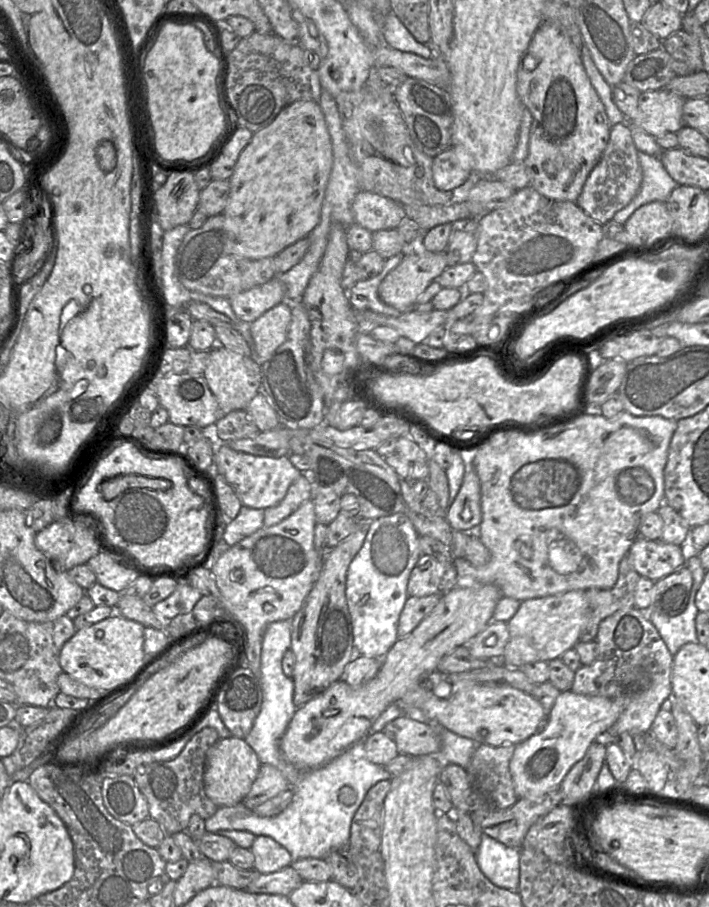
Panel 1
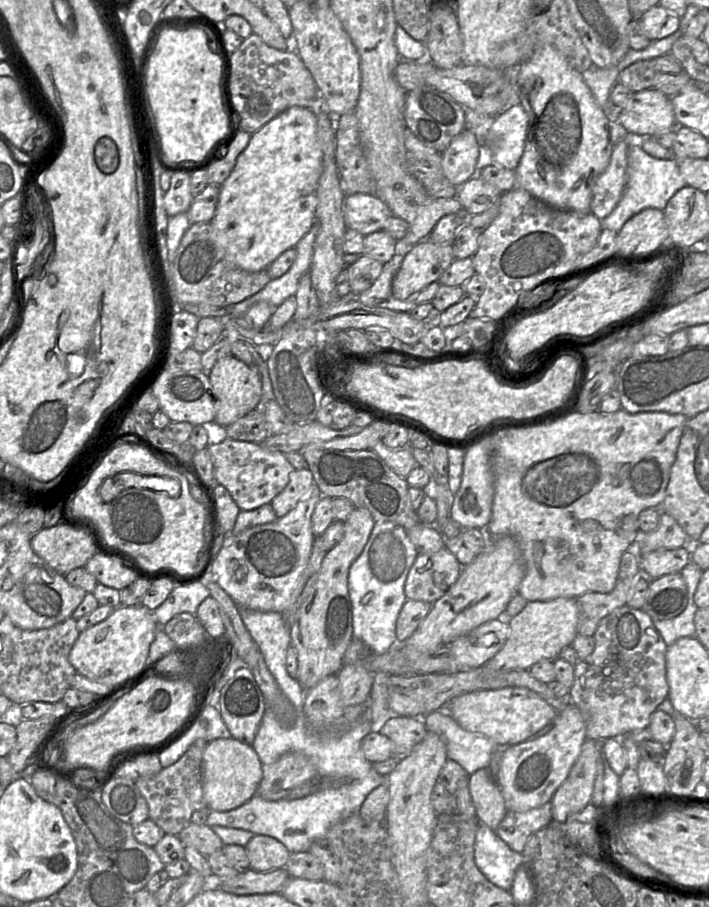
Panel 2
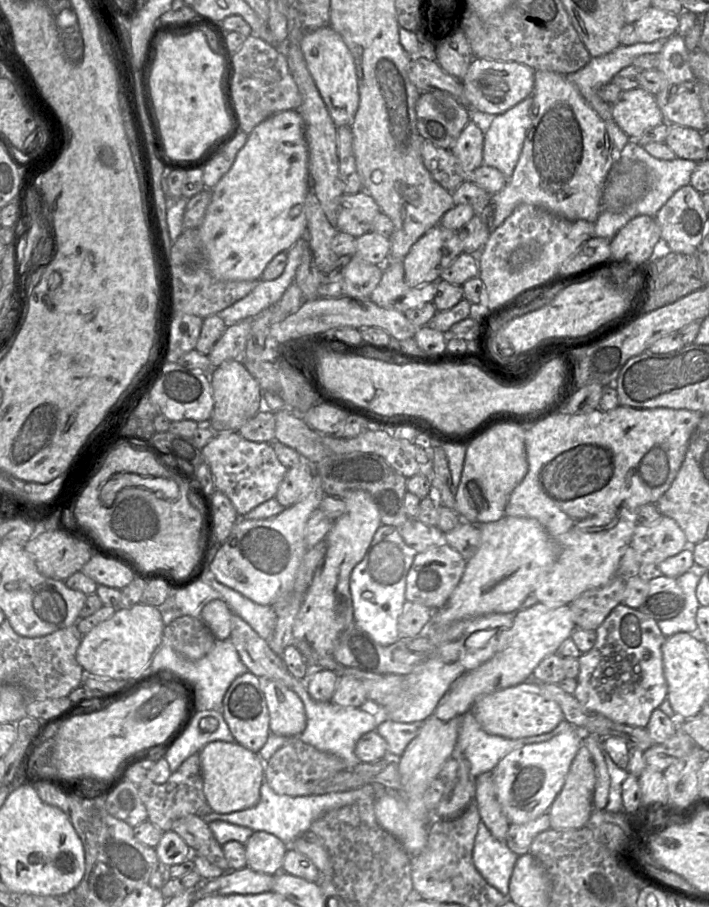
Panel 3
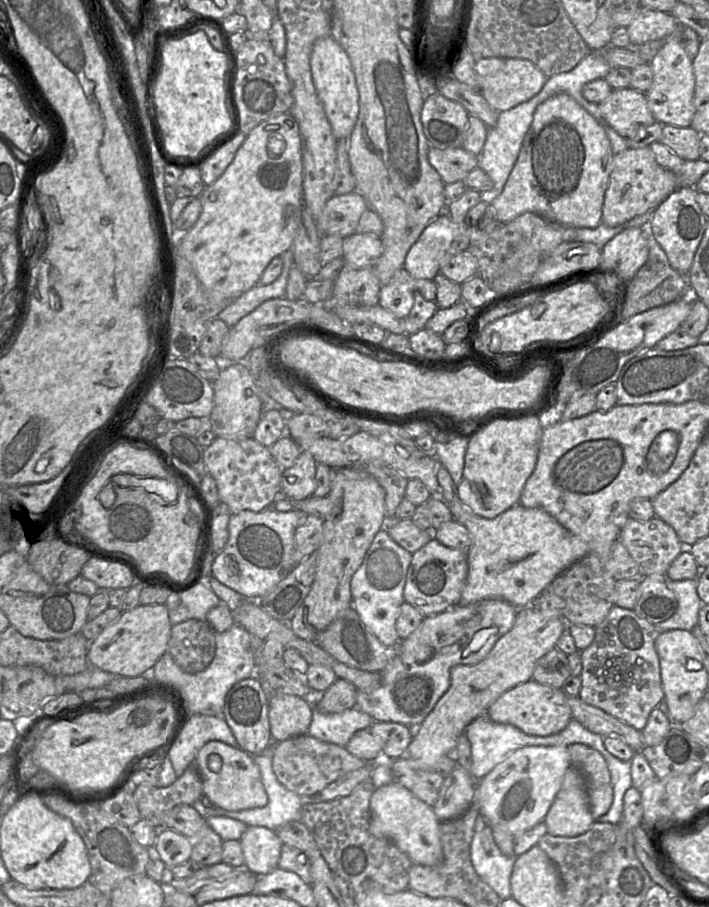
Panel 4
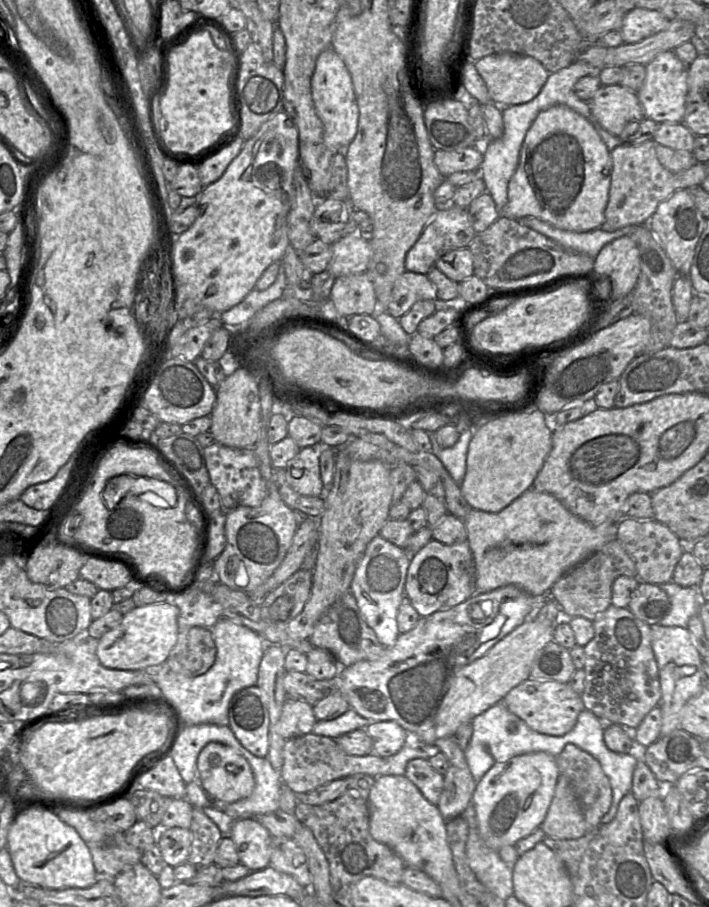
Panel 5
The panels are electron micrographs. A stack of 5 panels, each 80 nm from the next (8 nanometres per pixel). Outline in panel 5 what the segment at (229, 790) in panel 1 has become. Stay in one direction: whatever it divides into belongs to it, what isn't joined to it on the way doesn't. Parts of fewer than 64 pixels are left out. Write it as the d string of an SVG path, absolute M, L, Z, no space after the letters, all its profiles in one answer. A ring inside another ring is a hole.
M208 743L197 758L198 782L208 794L221 801L234 803L249 797L255 787L255 779L248 761L230 746Z

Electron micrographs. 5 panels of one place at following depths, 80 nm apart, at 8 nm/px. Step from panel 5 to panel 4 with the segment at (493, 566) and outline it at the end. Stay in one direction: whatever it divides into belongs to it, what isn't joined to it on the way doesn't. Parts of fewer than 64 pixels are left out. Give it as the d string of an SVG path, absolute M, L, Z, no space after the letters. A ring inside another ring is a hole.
M461 500L446 503L453 519L464 525L471 537L471 547L467 552L466 584L457 606L467 606L485 599L502 599L517 608L527 607L546 590L558 575L589 553L589 546L586 542L570 533L542 509L526 508L518 503L496 518L486 519L475 514Z

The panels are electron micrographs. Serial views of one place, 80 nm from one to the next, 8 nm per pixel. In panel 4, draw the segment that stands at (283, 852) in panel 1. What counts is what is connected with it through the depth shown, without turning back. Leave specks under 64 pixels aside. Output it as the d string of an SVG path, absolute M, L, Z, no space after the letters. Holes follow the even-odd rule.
M249 826L239 841L246 870L255 875L266 875L278 867L283 843L276 831Z

